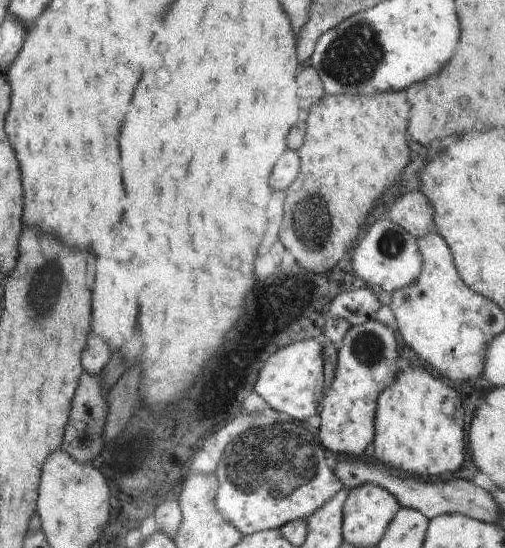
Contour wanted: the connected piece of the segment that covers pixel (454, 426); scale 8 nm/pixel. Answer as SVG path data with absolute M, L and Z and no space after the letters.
M410 367L399 370L395 380L378 395L374 418L374 455L378 461L398 473L426 478L432 475L454 473L464 463L464 404L458 391L442 379L432 377L429 368Z

